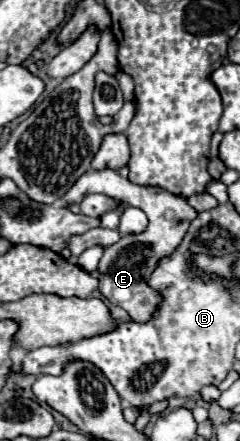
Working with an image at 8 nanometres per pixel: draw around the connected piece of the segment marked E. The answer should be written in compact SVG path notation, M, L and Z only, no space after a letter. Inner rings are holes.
M109 168L99 170L99 172L97 170L85 172L73 184L73 188L63 196L63 202L69 204L69 206L81 204L81 200L87 194L95 194L95 192L123 200L129 206L141 208L149 216L149 226L147 226L145 232L141 232L139 236L133 236L133 238L121 238L117 244L109 246L103 252L103 258L99 262L99 292L111 304L125 308L133 320L145 322L145 320L151 318L153 310L157 308L157 304L161 300L159 294L145 284L145 280L153 272L157 260L163 258L163 256L169 256L179 246L181 238L185 236L185 232L189 228L189 222L197 216L197 212L181 196L175 196L175 194L171 194L165 188L159 188L159 186L131 184L127 178L121 178L119 172L109 170Z

